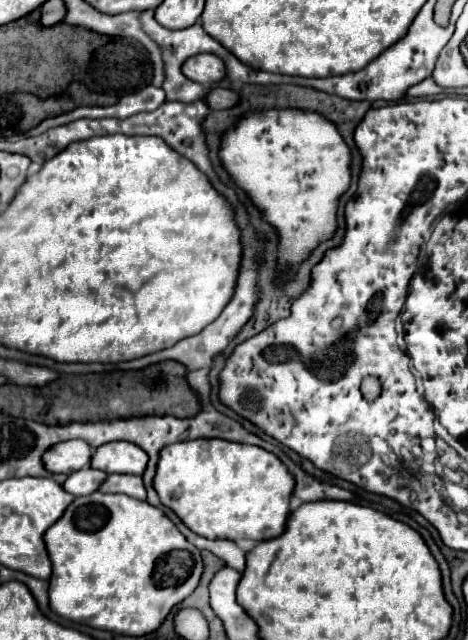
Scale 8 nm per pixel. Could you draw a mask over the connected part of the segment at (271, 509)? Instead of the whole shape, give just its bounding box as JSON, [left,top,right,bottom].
[153,438,293,542]

